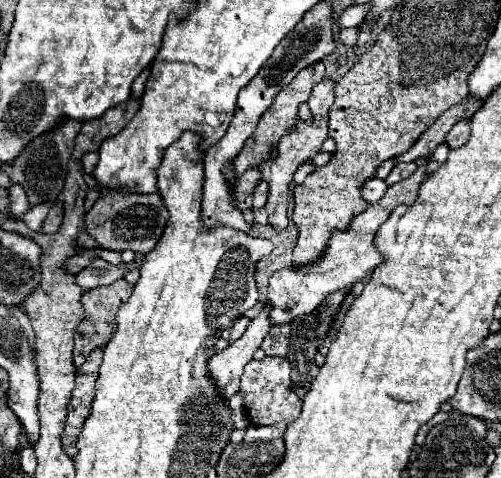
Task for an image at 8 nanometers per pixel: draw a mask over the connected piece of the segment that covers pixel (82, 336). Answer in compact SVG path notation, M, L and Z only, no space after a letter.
M120 278L110 286L84 292L82 304L86 316L78 326L78 338L74 348L76 370L80 370L92 350L104 348L108 344L112 332L116 332L116 312L120 304L130 298L132 288L132 284Z

